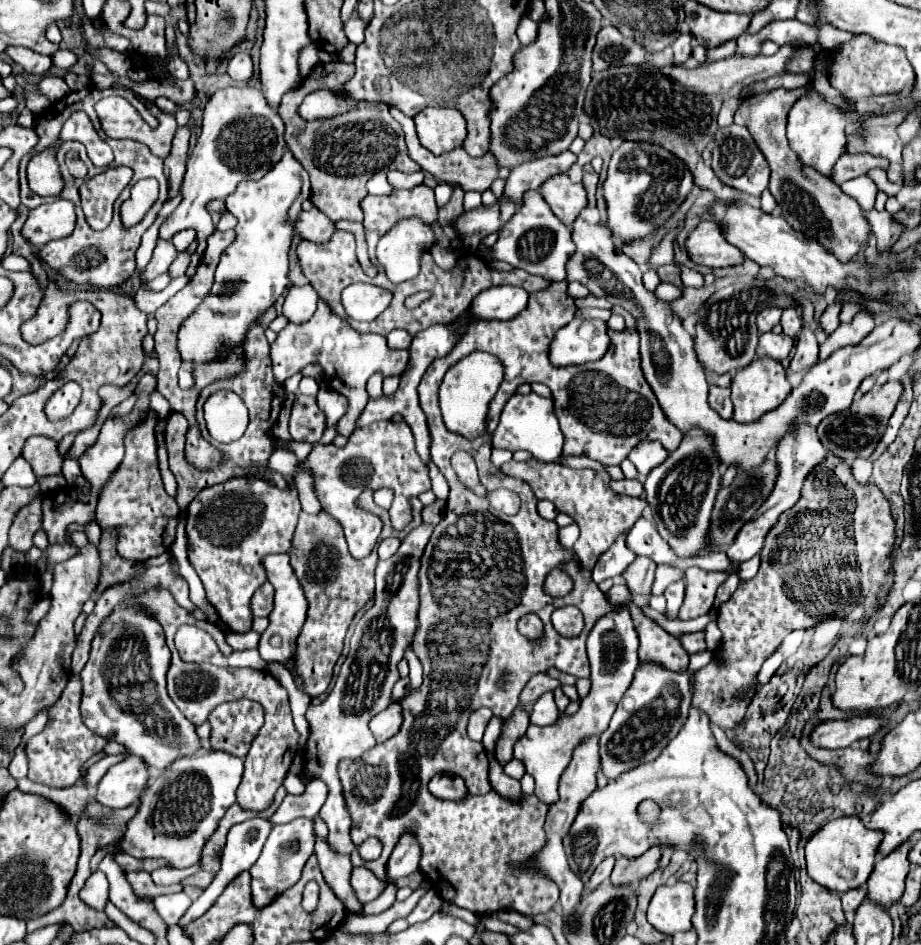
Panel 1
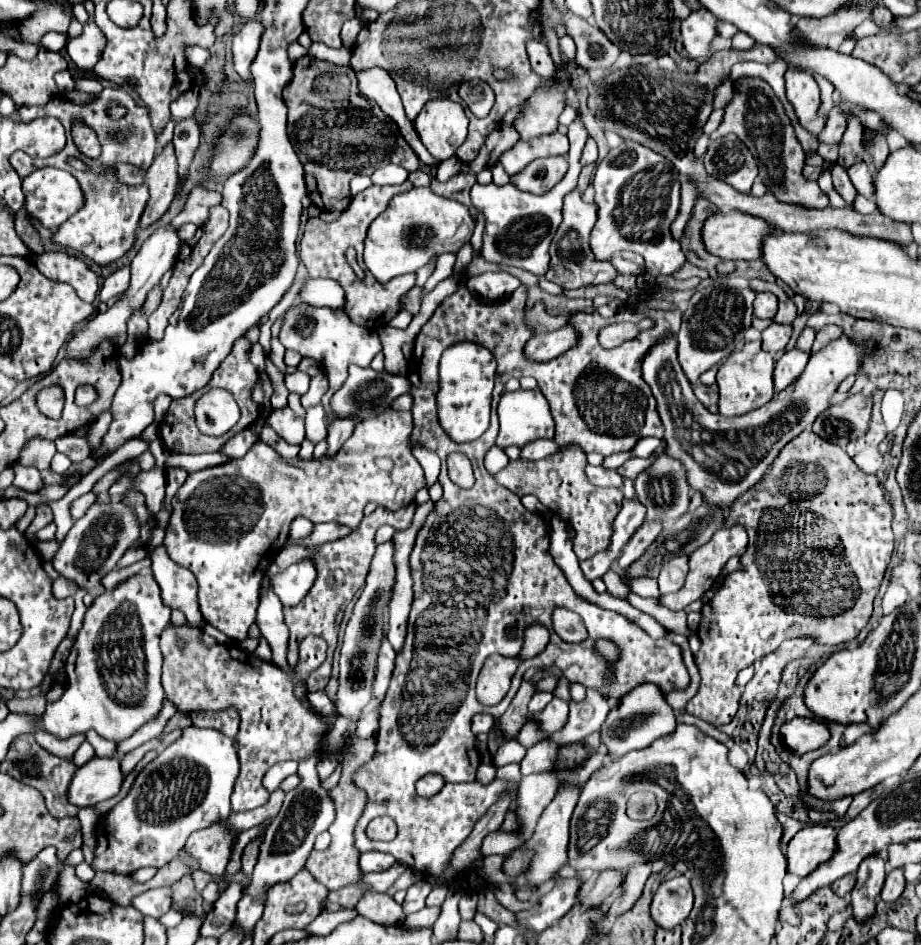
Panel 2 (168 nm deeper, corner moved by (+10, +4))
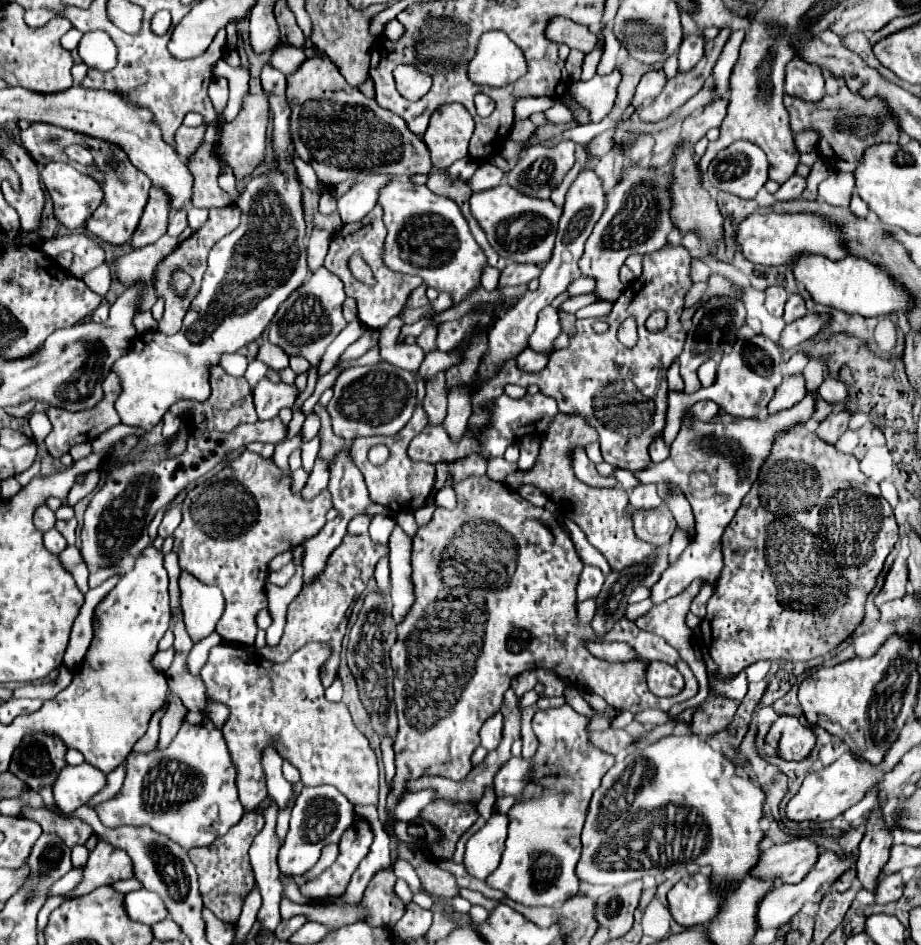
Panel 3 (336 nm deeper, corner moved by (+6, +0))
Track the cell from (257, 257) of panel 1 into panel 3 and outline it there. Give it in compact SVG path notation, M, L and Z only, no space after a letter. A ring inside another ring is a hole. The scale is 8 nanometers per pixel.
M266 64L260 74L262 90L268 94L270 112L272 112L272 146L274 146L274 168L254 176L244 190L240 192L236 206L242 210L242 224L224 236L208 256L208 270L204 274L202 286L198 296L192 300L190 310L186 312L184 324L178 334L166 336L162 332L146 332L134 338L132 348L126 356L122 356L118 362L114 362L114 372L118 374L122 382L122 394L116 400L116 410L120 414L122 424L142 428L144 432L150 432L162 416L168 412L168 408L180 400L198 400L204 402L210 396L210 372L214 366L220 366L222 354L234 354L236 350L244 348L246 344L258 340L270 320L274 318L278 306L306 280L308 268L306 268L306 220L304 220L304 206L302 206L302 188L300 188L300 176L296 172L292 154L294 144L290 138L290 106L286 102L286 76Z

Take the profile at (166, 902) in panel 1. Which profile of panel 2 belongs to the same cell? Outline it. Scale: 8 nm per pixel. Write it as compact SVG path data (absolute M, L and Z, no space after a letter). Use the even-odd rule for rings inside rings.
M152 888L146 890L142 894L138 894L132 900L132 906L136 910L140 910L144 916L152 916L152 918L160 918L162 914L166 914L172 906L172 898L170 898L170 890L168 888Z

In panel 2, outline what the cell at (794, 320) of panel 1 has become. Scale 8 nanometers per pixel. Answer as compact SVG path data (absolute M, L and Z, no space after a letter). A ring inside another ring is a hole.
M792 300L780 302L780 308L776 312L774 322L778 322L778 324L792 324L794 318L796 318L796 306L794 306L794 302Z

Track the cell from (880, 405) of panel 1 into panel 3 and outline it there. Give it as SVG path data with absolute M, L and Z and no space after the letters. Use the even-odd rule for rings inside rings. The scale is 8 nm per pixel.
M848 410L832 412L826 420L820 422L820 426L816 428L816 434L818 434L818 438L822 438L824 442L836 444L838 438L848 430L848 422L850 422L850 412L848 412Z

